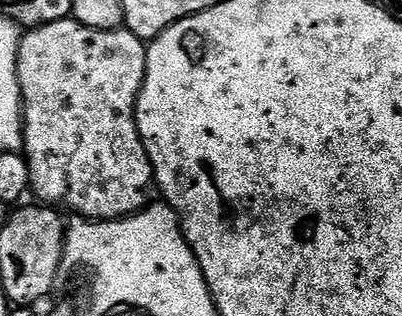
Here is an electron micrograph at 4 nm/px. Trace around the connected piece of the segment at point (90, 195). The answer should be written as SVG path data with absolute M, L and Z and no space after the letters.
M71 17L64 18L60 22L51 22L45 26L37 26L29 29L20 39L18 56L16 57L16 75L20 85L20 101L24 115L24 144L26 157L30 168L31 193L37 194L39 201L44 204L57 204L73 206L79 217L84 220L115 220L129 218L132 214L139 214L145 206L149 205L148 185L154 182L152 162L148 159L148 153L144 142L138 132L136 123L136 101L140 99L140 90L144 86L144 73L148 63L148 46L145 39L134 36L126 28L119 30L99 30L98 28L86 28L86 24L77 22Z

